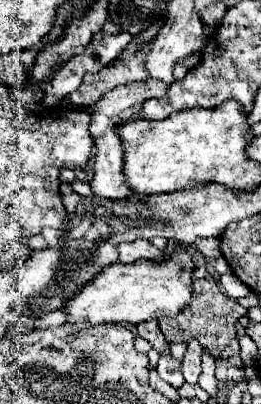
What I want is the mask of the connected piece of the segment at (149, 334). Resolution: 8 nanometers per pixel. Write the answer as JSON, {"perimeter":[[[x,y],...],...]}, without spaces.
{"perimeter":[[[148,321],[148,323],[142,323],[142,325],[136,325],[136,333],[140,337],[144,337],[160,355],[168,355],[170,353],[168,343],[162,337],[162,331],[158,327],[158,321]]]}

